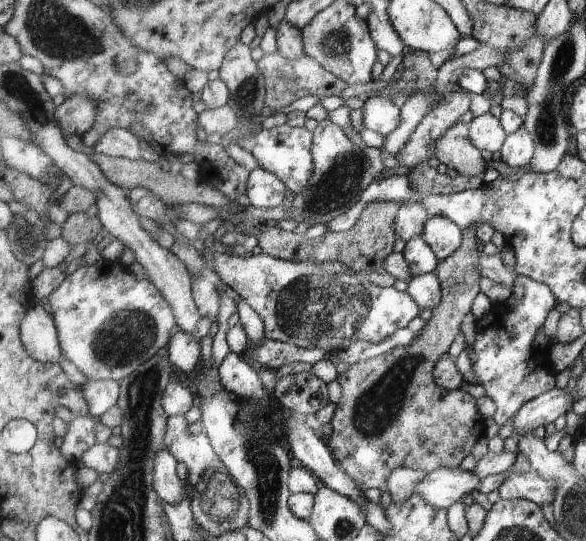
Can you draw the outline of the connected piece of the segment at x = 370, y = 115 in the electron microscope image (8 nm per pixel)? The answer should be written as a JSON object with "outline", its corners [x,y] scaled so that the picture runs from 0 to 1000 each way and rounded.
{"outline":[[[631,177],[616,201],[623,237],[652,251],[664,250],[683,229],[684,205],[666,183]]]}

